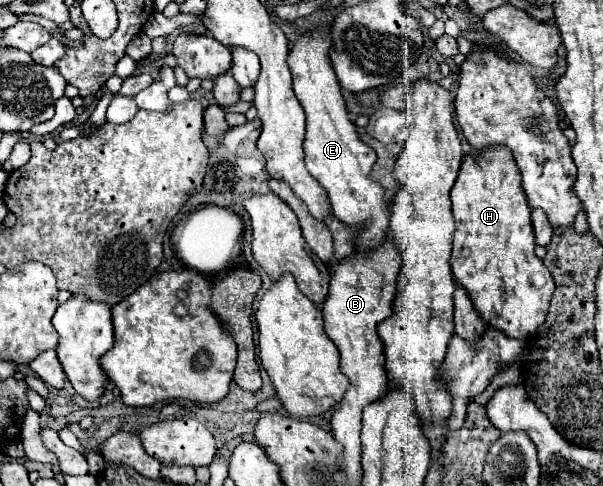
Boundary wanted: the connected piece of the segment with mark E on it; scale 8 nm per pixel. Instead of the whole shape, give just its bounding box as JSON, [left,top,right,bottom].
[288,28,390,250]

